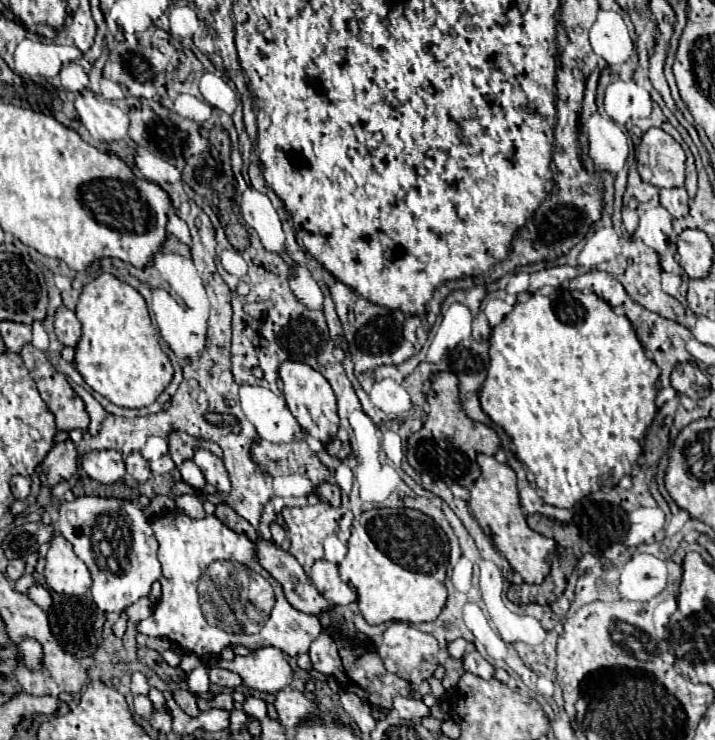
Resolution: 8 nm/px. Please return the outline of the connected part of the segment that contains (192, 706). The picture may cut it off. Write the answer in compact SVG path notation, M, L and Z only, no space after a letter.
M176 689L174 693L174 701L178 703L178 707L186 713L186 715L190 715L190 717L198 717L202 711L198 709L198 705L196 705L196 697L190 693L190 691L186 691L186 689Z

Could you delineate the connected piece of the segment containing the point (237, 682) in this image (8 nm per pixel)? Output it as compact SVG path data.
M226 669L210 671L210 681L220 685L220 687L226 687L226 689L242 687L242 677L238 673L232 673L232 671L226 671Z

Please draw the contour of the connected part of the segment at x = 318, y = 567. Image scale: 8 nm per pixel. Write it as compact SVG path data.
M318 559L312 565L310 579L316 585L316 589L322 595L326 595L326 599L330 599L334 605L348 605L348 603L356 601L356 591L352 587L348 587L338 577L338 565L336 563L330 563L326 559Z

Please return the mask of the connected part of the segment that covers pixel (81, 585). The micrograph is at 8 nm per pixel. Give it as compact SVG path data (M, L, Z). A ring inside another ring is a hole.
M60 533L52 537L52 547L46 555L44 577L50 589L64 595L84 595L92 585L86 563L76 557L72 543Z

